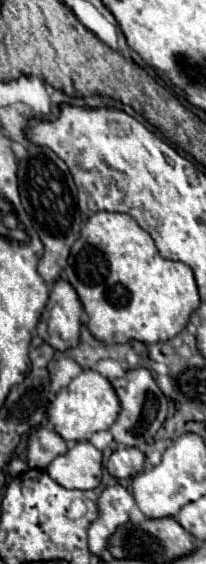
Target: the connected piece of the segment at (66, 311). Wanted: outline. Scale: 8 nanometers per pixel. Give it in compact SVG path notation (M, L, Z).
M58 279L38 323L38 335L56 351L68 351L76 347L80 343L82 311L82 303L72 285L64 279Z

